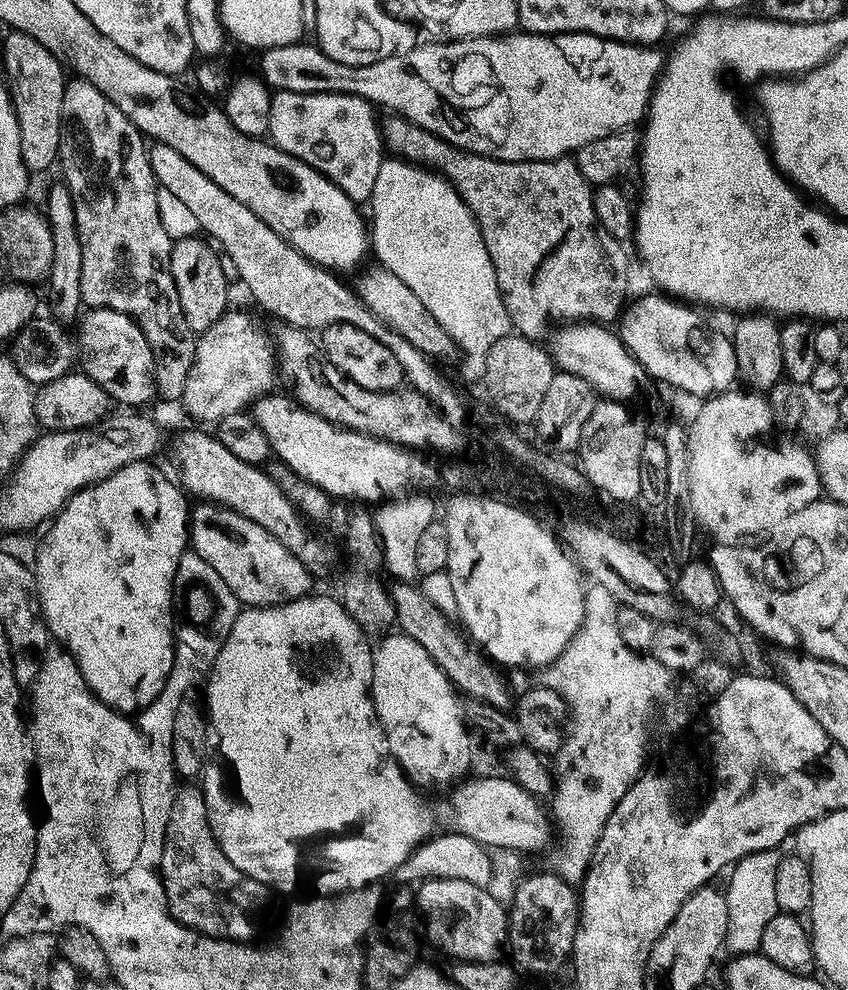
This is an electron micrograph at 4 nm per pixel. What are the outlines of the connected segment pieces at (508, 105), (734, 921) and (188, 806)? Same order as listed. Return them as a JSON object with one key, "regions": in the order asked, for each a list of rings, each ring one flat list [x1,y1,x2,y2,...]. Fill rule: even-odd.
{"regions":[[[581,32,555,38,509,34,434,43,438,44,421,43,401,56,351,68,334,62,315,43,301,42,267,49,261,55,264,57,258,72,269,89,276,92,303,96,337,92,357,96,381,109,389,108,389,113,399,114,462,152,502,162,546,162,571,157,582,146,598,142,598,138,635,129,635,124,648,115,648,105,666,63,659,47,623,44]],[[767,855,750,856,741,860,731,869,732,881,726,887,728,905,730,906,730,926,728,927,727,951,736,956,751,956,760,952,762,934,766,926,780,912,776,897,776,874,774,864]],[[184,786,177,791,174,810,170,814,170,826,166,826,166,842,162,850,160,877,164,879,164,889,168,899,168,908,172,917,180,924,191,928,194,932,203,932,205,936,213,936,215,940,234,940,252,942,257,938,256,923,260,920,260,900,270,896,269,889,254,882,218,846,214,838,214,830,210,830,210,818,206,810,204,793,199,787]]]}

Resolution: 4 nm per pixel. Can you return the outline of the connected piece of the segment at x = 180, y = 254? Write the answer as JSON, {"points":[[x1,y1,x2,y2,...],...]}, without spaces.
{"points":[[207,239,177,240,172,246,172,273,186,322,196,334,208,332,230,311,230,284,222,272,221,253]]}

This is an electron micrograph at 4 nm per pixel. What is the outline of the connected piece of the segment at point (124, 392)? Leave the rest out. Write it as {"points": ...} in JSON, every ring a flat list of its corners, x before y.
{"points":[[93,307,91,311,85,311,78,324,78,360,83,375,98,382,98,386,106,390,109,401,116,403,117,400,125,404,128,410,143,409,140,408,143,404,158,396,155,356,151,352,150,342,146,342,146,334,131,316,118,314,118,310]]}

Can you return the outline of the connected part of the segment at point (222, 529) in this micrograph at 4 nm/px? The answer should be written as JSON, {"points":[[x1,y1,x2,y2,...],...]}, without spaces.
{"points":[[207,502,193,507,190,512,190,548,197,552,214,570,218,570,222,582,234,590,241,605,248,608,273,608,289,604,313,595,314,577,311,572,274,538,258,522,242,518,228,508,221,508]]}

